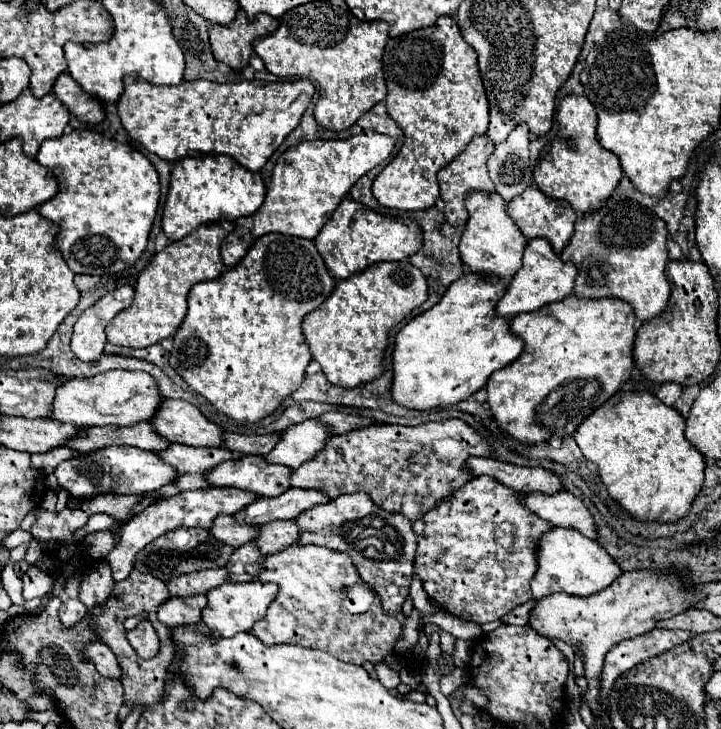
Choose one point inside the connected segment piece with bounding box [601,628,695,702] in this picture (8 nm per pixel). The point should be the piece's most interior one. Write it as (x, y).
(626, 654)

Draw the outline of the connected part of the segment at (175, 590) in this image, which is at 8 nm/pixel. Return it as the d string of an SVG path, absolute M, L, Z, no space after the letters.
M217 568L217 570L201 570L193 574L183 574L167 582L167 588L171 596L197 596L197 594L207 594L209 590L221 586L223 582L229 580L227 568Z

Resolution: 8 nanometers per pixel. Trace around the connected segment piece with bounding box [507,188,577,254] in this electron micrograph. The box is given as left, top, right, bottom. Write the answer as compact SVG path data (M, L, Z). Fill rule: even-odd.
M529 188L529 190L525 190L525 194L519 194L517 198L513 198L507 204L507 214L513 218L513 222L519 226L519 230L523 232L523 236L527 240L531 240L531 238L547 238L557 254L569 242L569 238L573 234L575 218L577 218L575 210L569 206L567 201L553 200L553 198L545 196L539 188Z

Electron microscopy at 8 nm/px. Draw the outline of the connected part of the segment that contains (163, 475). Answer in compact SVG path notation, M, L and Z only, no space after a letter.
M111 446L103 450L89 452L85 458L73 458L65 460L55 470L57 482L71 494L81 498L91 498L93 494L101 492L115 492L115 494L145 494L159 490L165 484L173 484L173 478L177 476L177 470L173 470L167 462L161 462L155 452L137 450L133 446Z

